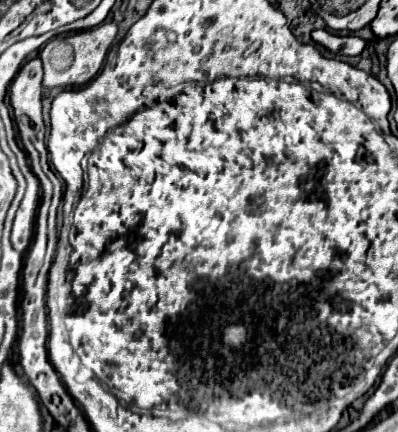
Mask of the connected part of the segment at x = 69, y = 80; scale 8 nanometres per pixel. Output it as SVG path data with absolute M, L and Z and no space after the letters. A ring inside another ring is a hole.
M104 22L92 30L76 32L72 36L58 36L52 38L42 50L40 50L40 60L44 64L44 86L46 88L78 88L88 84L98 70L102 68L106 54L116 38L116 24Z

